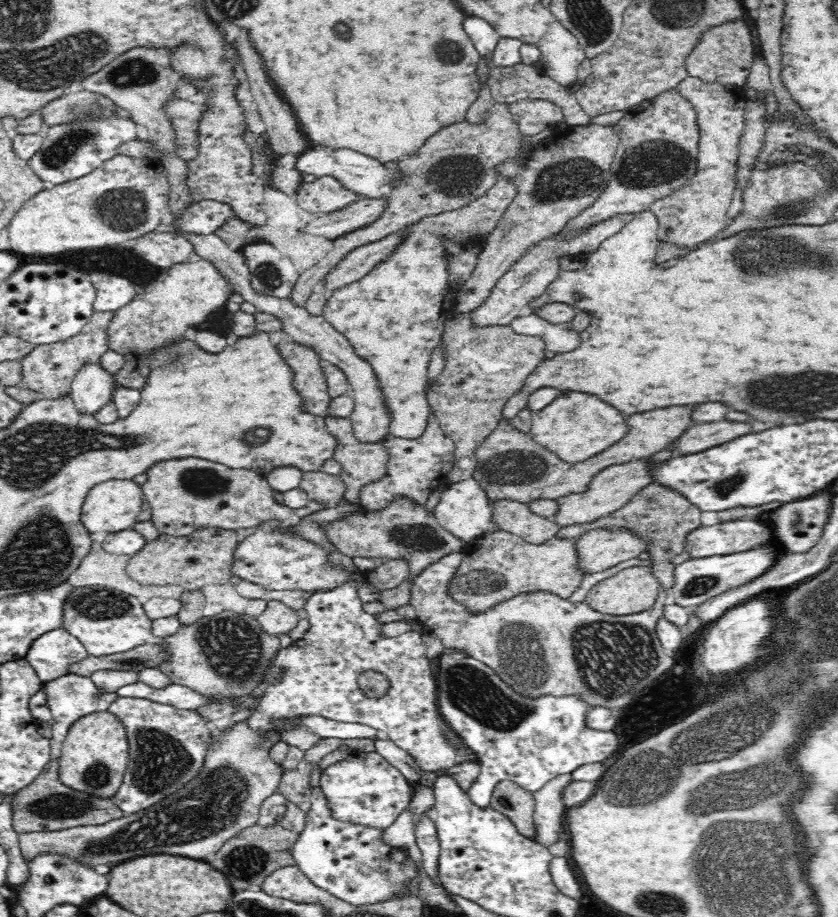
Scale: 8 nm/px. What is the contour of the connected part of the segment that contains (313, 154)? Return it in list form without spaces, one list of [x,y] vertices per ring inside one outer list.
[[[315,145],[309,150],[304,150],[302,154],[298,155],[295,168],[302,175],[314,174],[317,178],[333,176],[346,189],[360,194],[360,197],[363,199],[381,198],[380,187],[382,184],[386,184],[386,176],[388,176],[386,165],[382,165],[376,159],[364,156],[364,154],[358,154],[354,150],[332,150],[331,148],[319,145]]]

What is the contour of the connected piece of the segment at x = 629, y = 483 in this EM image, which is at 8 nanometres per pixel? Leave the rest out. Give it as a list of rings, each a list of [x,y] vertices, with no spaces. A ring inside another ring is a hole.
[[[668,447],[656,452],[656,454],[652,454],[652,456],[638,458],[628,463],[616,464],[606,468],[604,471],[596,473],[586,492],[572,493],[557,499],[559,511],[551,519],[565,526],[583,525],[611,515],[612,512],[618,512],[637,492],[655,482],[651,470],[678,456],[680,454],[675,452],[675,447],[671,449]]]

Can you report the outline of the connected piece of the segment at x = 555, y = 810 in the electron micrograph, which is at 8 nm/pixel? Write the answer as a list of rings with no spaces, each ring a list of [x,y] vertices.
[[[560,775],[533,793],[536,802],[533,814],[536,829],[534,840],[545,847],[560,841],[568,810],[563,802],[563,790],[572,781],[571,775]]]

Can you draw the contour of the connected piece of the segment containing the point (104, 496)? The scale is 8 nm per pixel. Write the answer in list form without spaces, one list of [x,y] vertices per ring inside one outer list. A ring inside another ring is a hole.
[[[132,479],[130,480],[107,480],[91,488],[84,500],[84,514],[82,514],[82,525],[84,530],[92,534],[96,531],[106,533],[115,533],[121,530],[132,528],[137,520],[137,514],[140,513],[143,503],[140,488]]]

